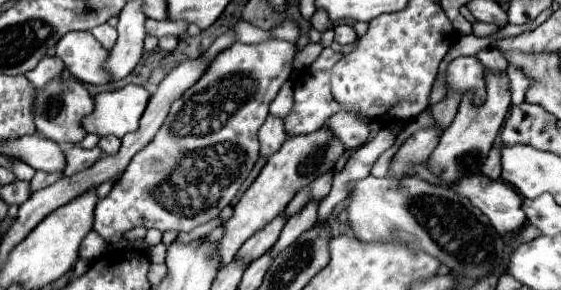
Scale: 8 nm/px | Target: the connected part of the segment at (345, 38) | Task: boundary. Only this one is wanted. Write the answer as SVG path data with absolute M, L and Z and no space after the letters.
M334 26L334 32L336 32L334 40L336 40L338 44L342 44L342 46L352 44L352 42L356 40L356 30L354 30L352 26Z

